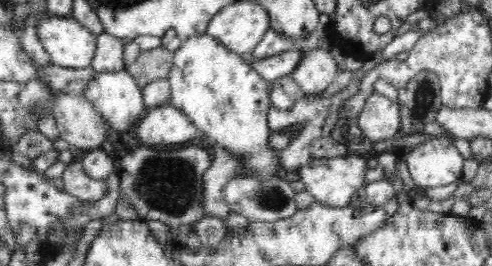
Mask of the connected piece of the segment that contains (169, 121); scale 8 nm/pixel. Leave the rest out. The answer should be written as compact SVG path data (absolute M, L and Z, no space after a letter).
M170 103L151 108L137 124L136 137L145 146L184 143L197 137L199 129Z

